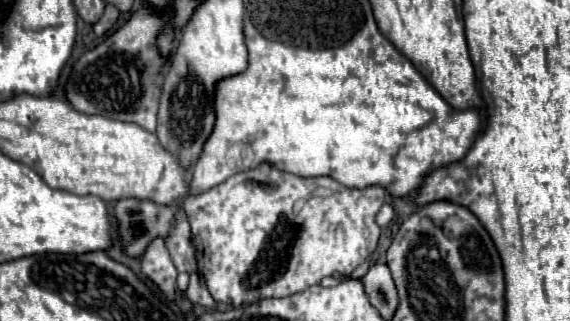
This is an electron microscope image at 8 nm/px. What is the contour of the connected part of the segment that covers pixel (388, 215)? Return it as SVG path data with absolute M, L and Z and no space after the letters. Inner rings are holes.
M383 204L381 210L379 210L379 214L377 214L377 218L375 218L375 222L377 222L379 228L387 228L389 222L391 222L391 218L393 218L393 208L389 204Z

